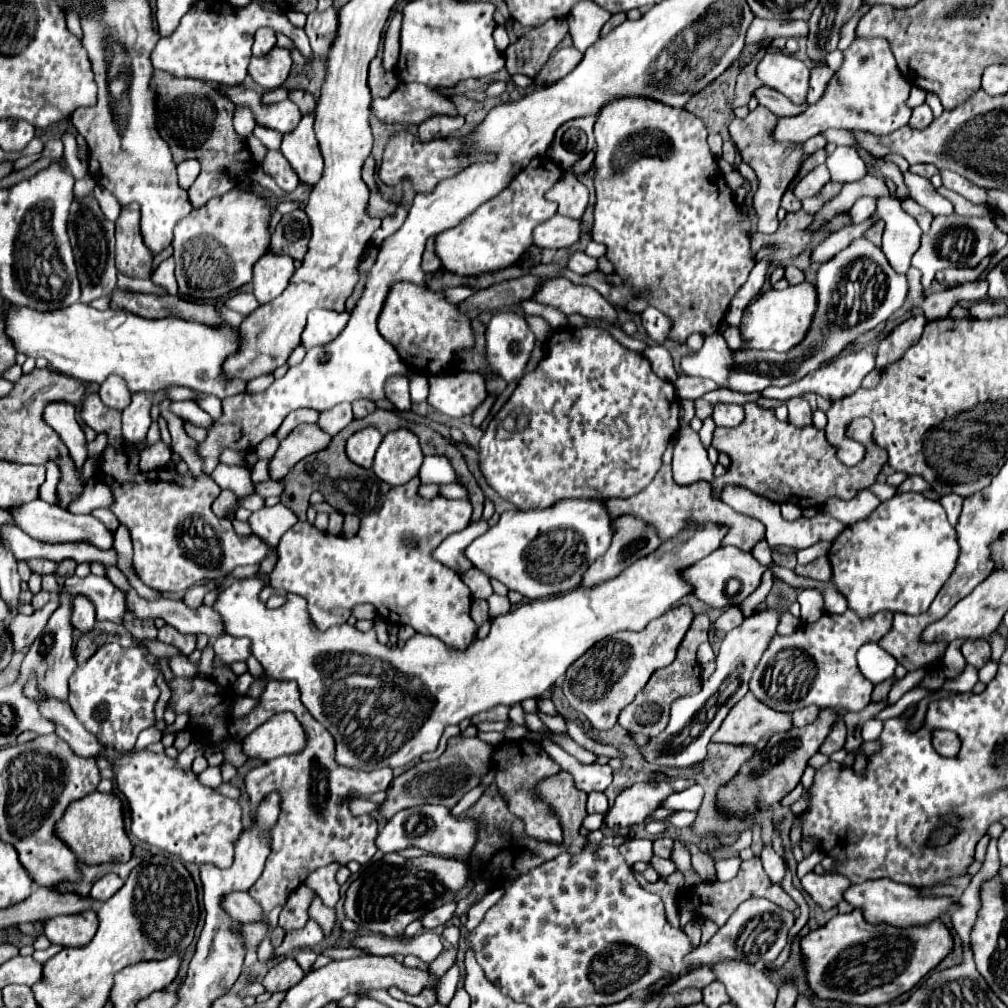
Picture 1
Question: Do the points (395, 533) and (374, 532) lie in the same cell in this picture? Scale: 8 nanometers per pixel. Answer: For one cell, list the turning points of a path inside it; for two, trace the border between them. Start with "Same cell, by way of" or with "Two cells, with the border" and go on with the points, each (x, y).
Same cell, by way of (385, 525)

